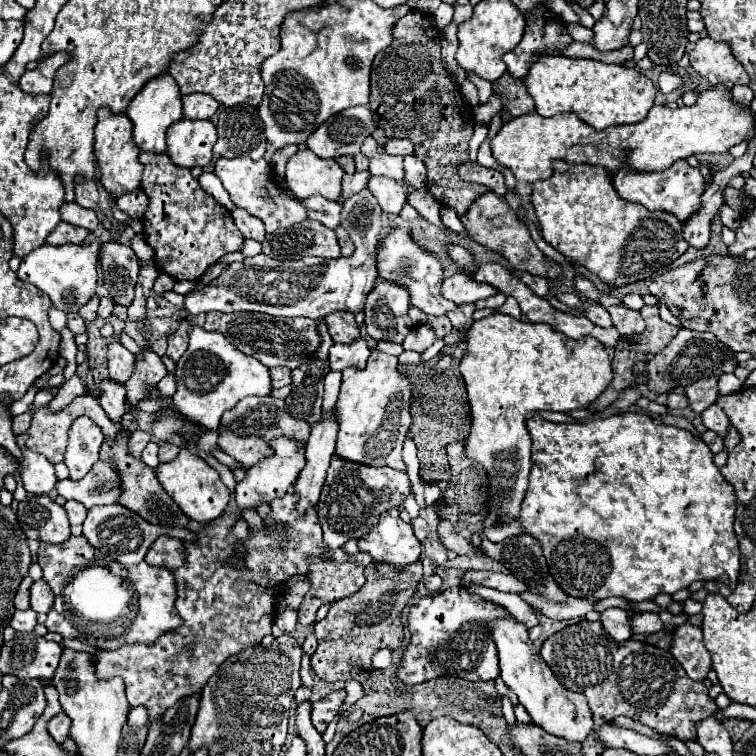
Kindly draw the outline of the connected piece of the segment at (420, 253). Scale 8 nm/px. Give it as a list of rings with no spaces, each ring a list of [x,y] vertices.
[[[396,228],[386,240],[378,246],[378,276],[384,280],[394,280],[404,286],[408,286],[410,292],[410,304],[418,306],[422,312],[432,314],[432,316],[444,316],[450,310],[456,310],[458,304],[448,302],[440,294],[440,282],[444,280],[442,276],[442,266],[438,258],[430,252],[424,252],[420,246],[414,244],[406,228]]]

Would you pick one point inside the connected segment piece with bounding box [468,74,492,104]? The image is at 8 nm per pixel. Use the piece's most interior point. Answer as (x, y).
(485, 88)

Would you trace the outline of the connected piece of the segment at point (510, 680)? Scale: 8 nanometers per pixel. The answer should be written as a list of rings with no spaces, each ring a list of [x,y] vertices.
[[[508,614],[506,618],[492,620],[492,638],[498,648],[500,676],[506,682],[506,686],[516,692],[520,704],[526,708],[530,718],[550,734],[562,736],[570,742],[584,742],[594,726],[586,698],[580,692],[566,690],[558,682],[554,672],[548,668],[548,664],[542,660],[540,652],[528,638],[528,628],[522,622],[518,622],[512,614]]]

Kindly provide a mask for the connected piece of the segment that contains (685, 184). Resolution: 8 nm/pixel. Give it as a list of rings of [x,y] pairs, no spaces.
[[[676,160],[670,168],[662,172],[636,172],[636,170],[630,170],[628,164],[624,164],[614,176],[614,186],[624,200],[642,204],[648,210],[672,212],[680,222],[684,222],[690,214],[694,214],[700,208],[700,196],[706,190],[704,176],[700,174],[698,168],[688,166],[686,160]]]

